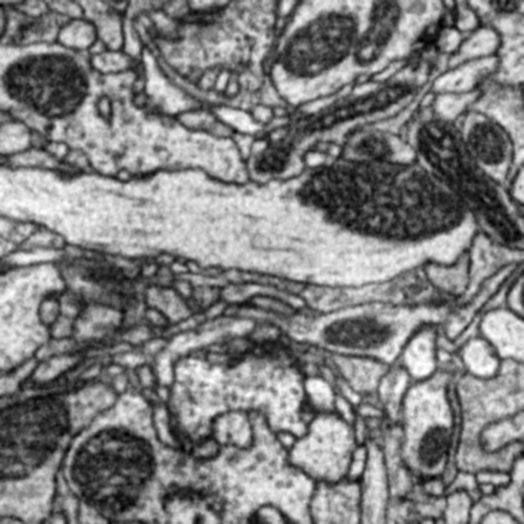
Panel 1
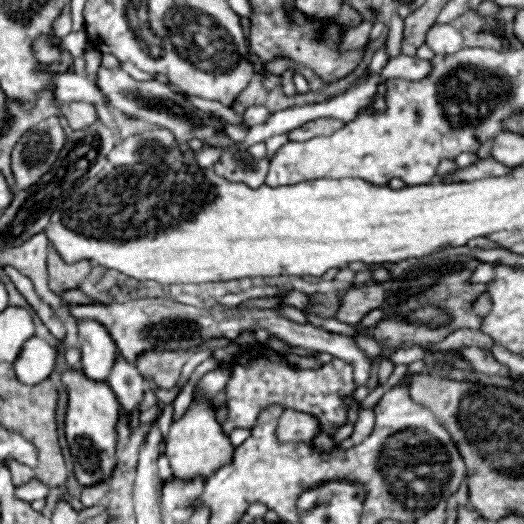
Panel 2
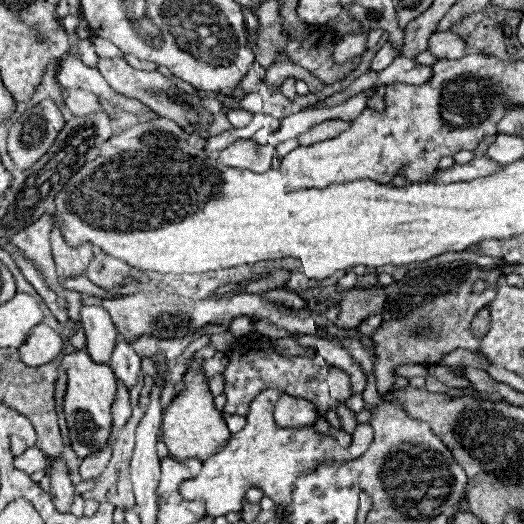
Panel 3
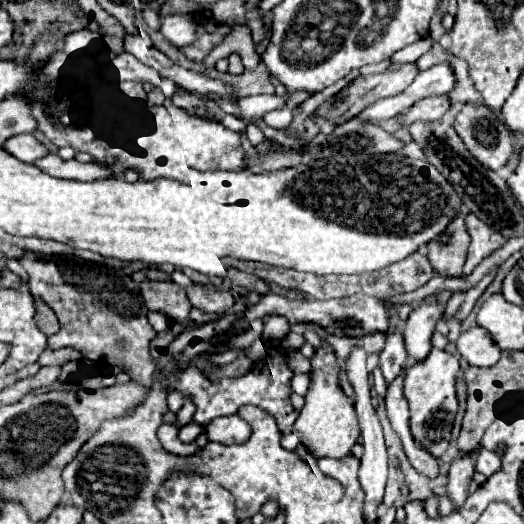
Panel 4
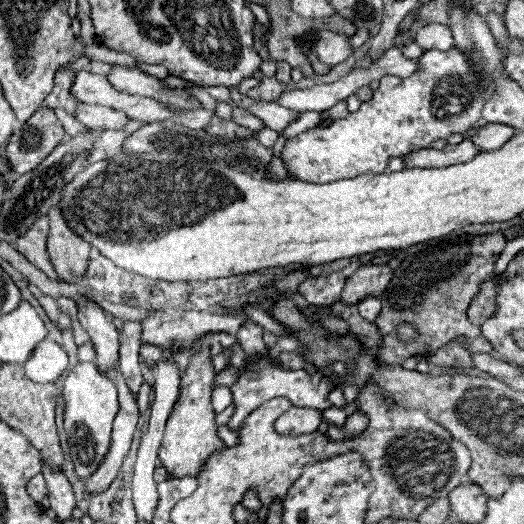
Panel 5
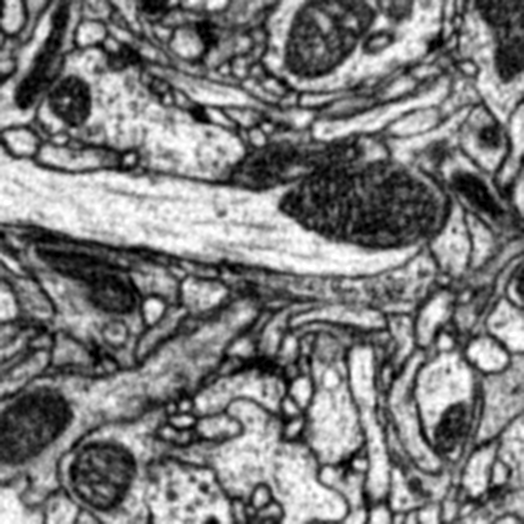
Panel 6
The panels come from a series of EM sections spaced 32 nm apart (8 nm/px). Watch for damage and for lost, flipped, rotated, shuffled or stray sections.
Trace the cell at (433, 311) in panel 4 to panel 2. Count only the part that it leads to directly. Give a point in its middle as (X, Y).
(97, 354)

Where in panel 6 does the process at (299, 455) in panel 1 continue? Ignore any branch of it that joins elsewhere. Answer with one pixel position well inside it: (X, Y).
(333, 429)

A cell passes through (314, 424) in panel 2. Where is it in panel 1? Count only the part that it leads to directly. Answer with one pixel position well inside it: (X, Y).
(234, 428)

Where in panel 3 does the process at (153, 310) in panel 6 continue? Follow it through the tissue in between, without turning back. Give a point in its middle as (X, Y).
(372, 322)

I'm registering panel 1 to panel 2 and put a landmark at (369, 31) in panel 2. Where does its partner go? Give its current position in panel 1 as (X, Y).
(156, 24)

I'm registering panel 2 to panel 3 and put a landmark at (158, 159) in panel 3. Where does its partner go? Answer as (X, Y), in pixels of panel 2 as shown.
(156, 170)

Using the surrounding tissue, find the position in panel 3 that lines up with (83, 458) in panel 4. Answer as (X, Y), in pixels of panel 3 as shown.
(445, 460)

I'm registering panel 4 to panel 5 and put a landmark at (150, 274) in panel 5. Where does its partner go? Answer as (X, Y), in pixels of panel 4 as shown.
(370, 266)

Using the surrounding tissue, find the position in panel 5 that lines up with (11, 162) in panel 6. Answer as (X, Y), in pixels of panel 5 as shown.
(496, 157)

